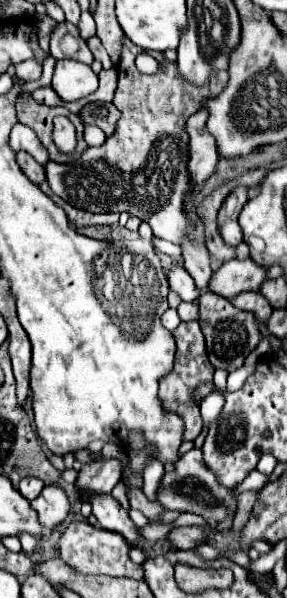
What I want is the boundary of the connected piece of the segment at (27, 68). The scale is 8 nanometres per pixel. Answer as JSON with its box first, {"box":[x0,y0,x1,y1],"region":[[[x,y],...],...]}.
{"box":[17,61,41,81],"region":[[[23,61],[17,65],[17,75],[25,81],[37,81],[41,77],[41,63],[39,61]]]}

